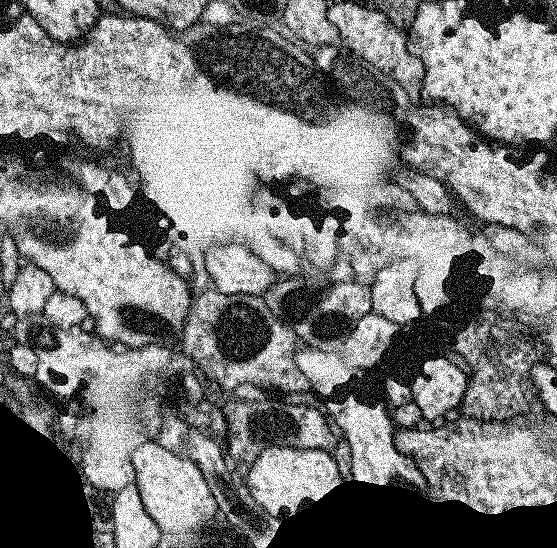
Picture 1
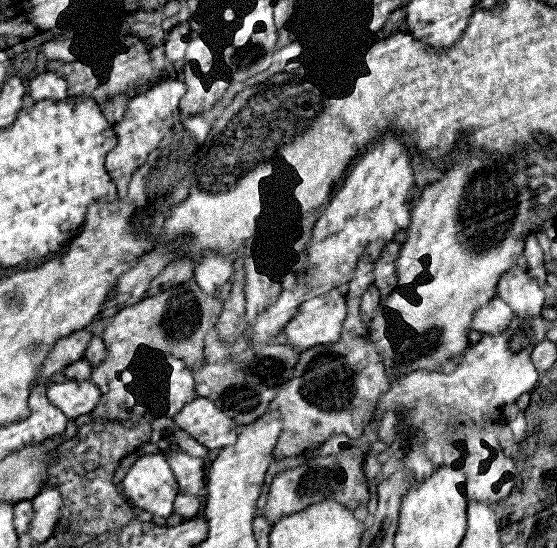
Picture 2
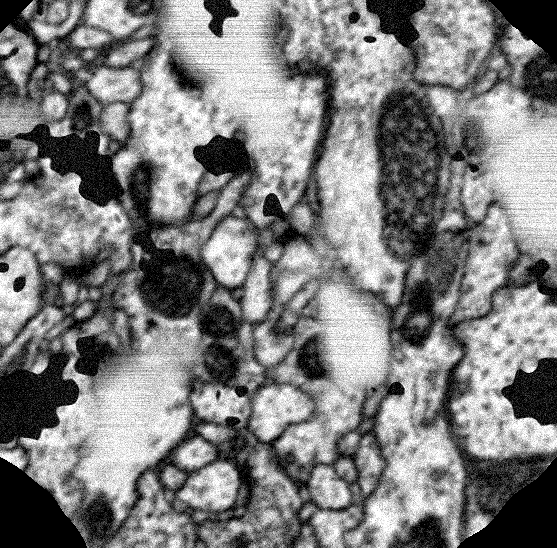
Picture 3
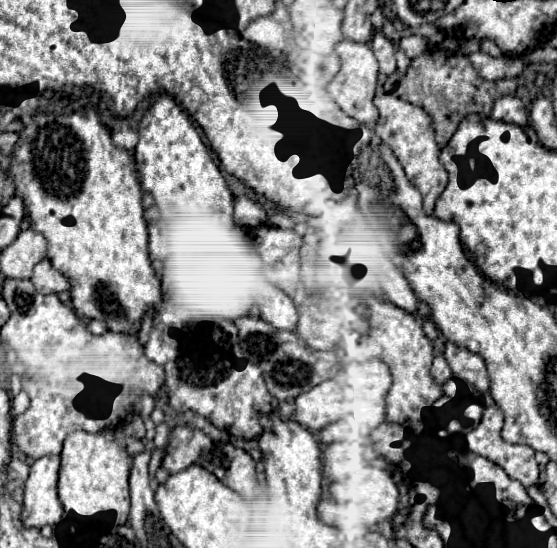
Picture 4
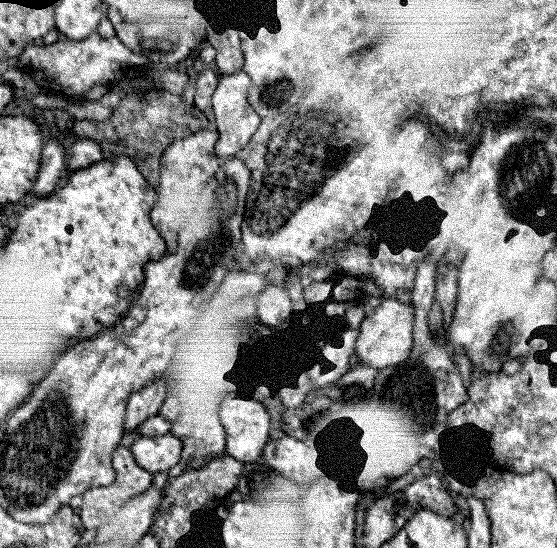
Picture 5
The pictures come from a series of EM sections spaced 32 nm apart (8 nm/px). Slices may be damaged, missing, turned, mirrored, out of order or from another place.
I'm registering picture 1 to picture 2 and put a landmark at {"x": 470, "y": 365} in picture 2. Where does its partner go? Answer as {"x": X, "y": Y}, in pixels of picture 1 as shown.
{"x": 99, "y": 351}

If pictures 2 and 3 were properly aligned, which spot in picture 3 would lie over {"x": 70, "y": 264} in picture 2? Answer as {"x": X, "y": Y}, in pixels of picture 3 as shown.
{"x": 432, "y": 405}

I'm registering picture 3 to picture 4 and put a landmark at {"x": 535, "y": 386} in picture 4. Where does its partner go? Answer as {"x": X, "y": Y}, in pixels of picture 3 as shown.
{"x": 403, "y": 522}

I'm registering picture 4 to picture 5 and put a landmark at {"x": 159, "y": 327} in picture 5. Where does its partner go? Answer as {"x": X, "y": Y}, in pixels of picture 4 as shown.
{"x": 446, "y": 288}

